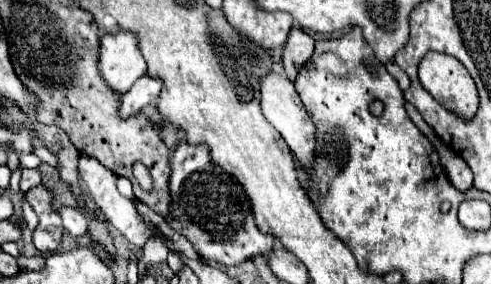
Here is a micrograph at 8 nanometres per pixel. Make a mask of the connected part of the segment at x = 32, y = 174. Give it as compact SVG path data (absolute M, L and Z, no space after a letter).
M22 169L22 181L20 181L22 193L26 193L28 189L32 189L40 183L42 183L42 175L40 175L38 169Z

